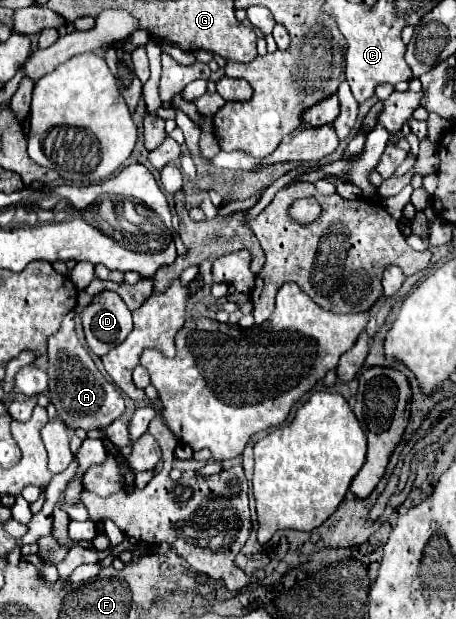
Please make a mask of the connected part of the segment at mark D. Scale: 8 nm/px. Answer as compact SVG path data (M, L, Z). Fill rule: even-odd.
M102 291L94 303L78 313L84 325L86 343L96 355L106 355L132 331L132 313L114 291Z

